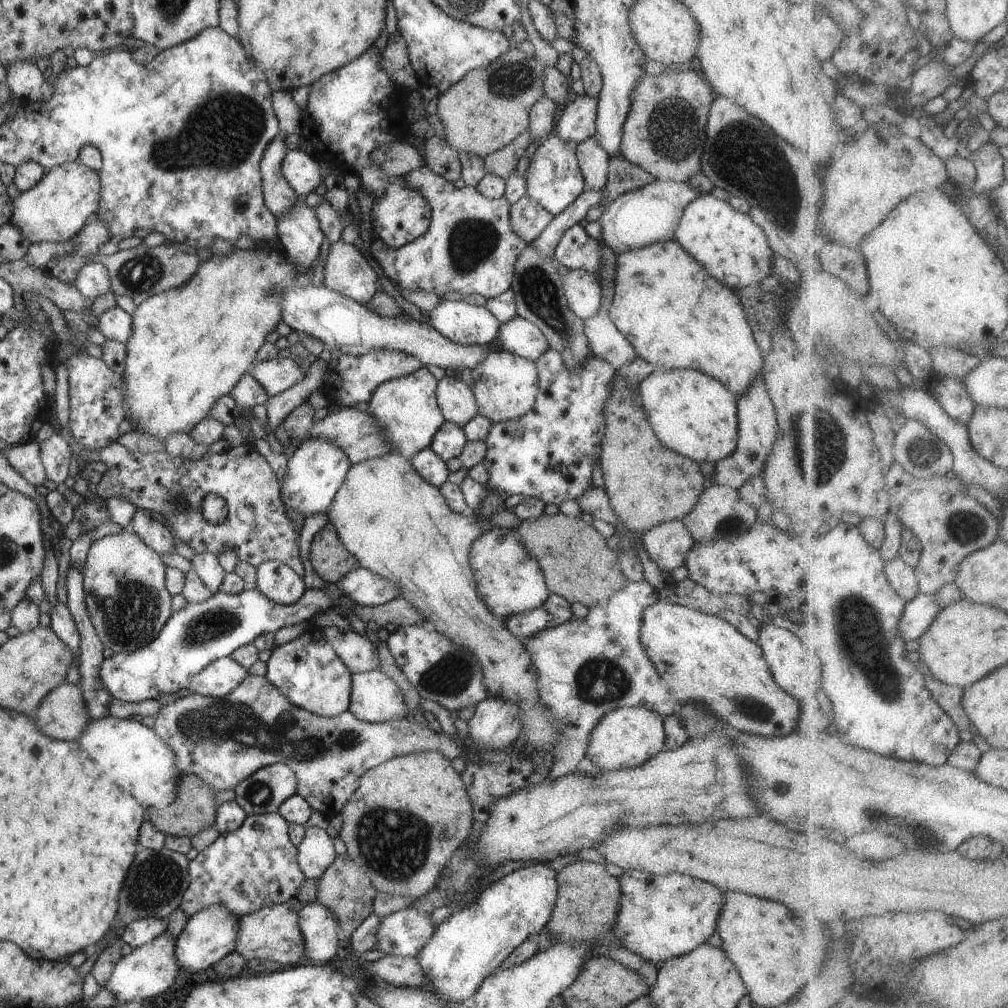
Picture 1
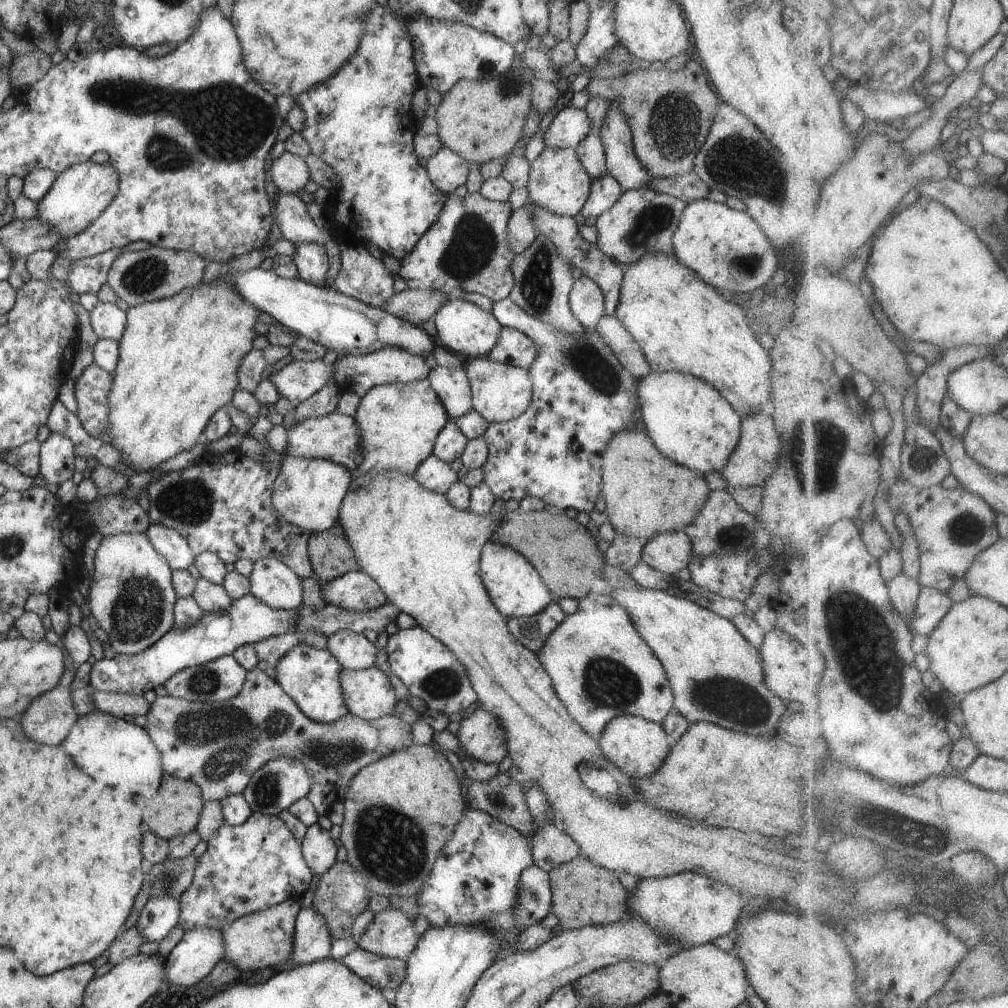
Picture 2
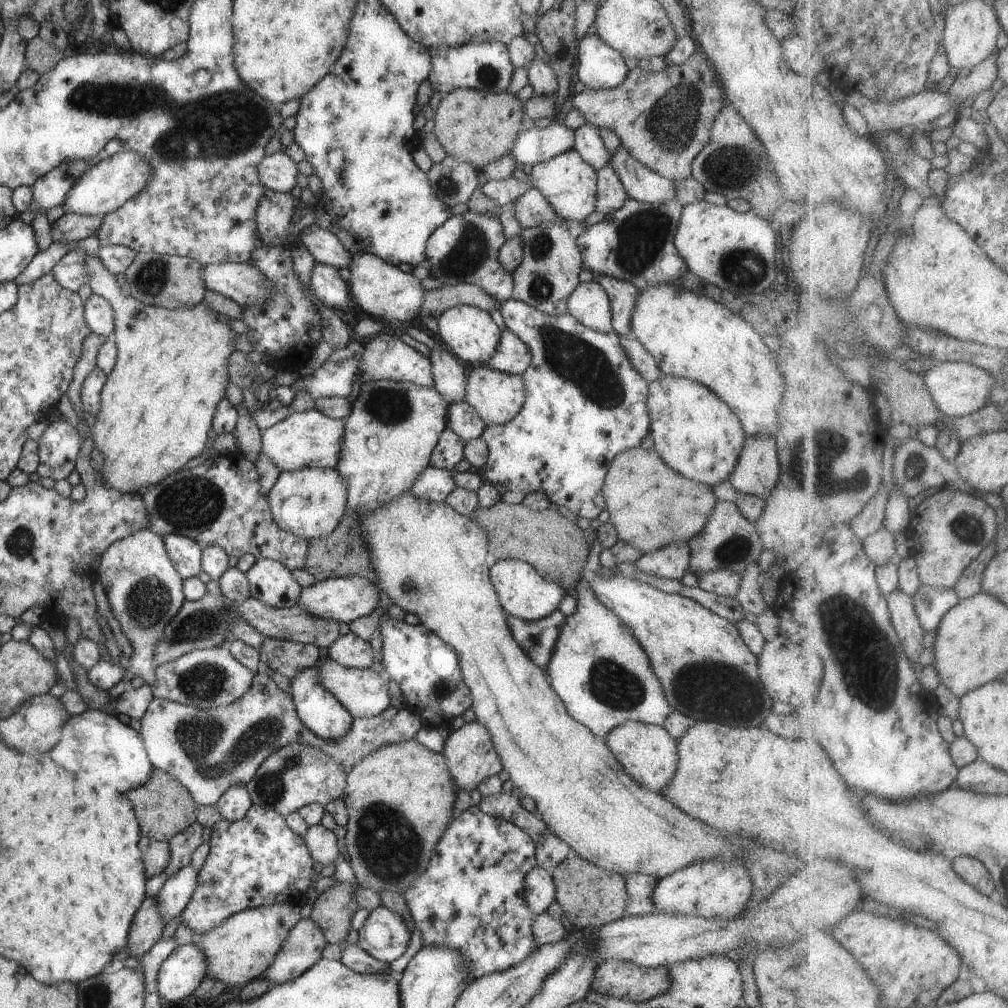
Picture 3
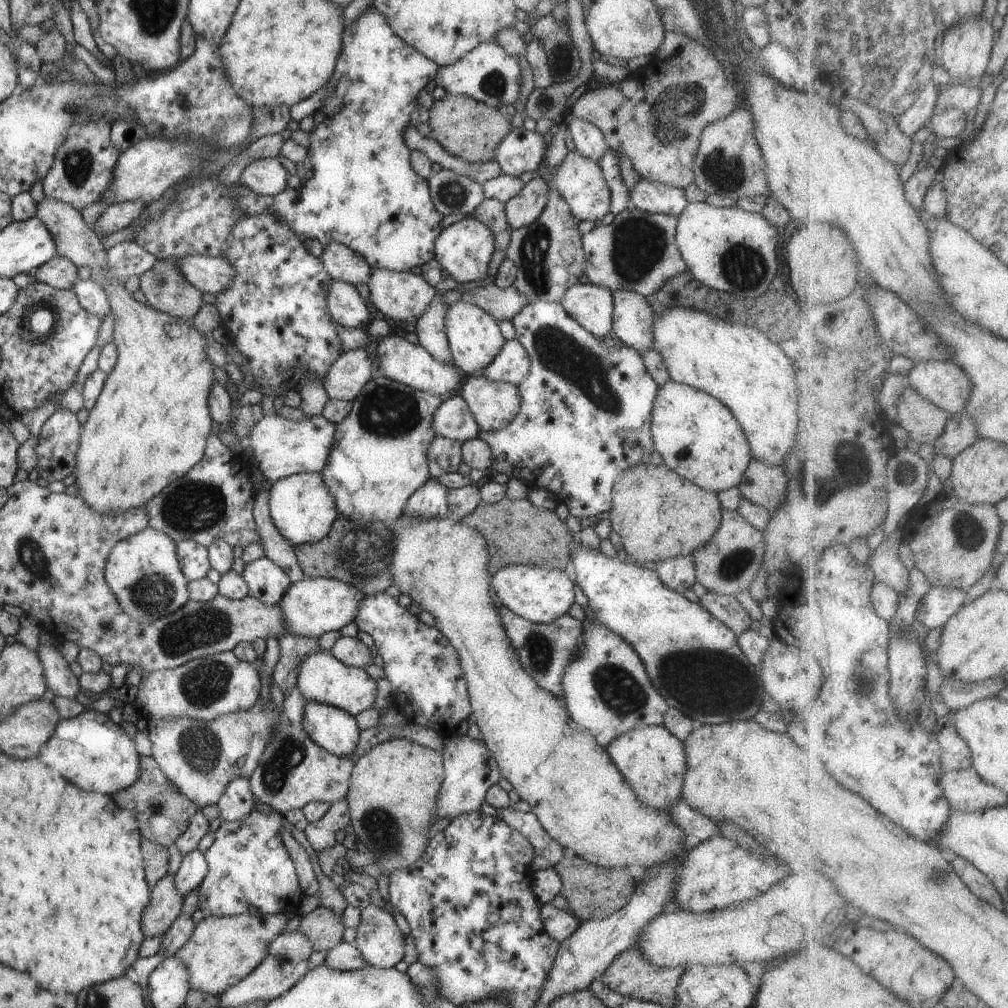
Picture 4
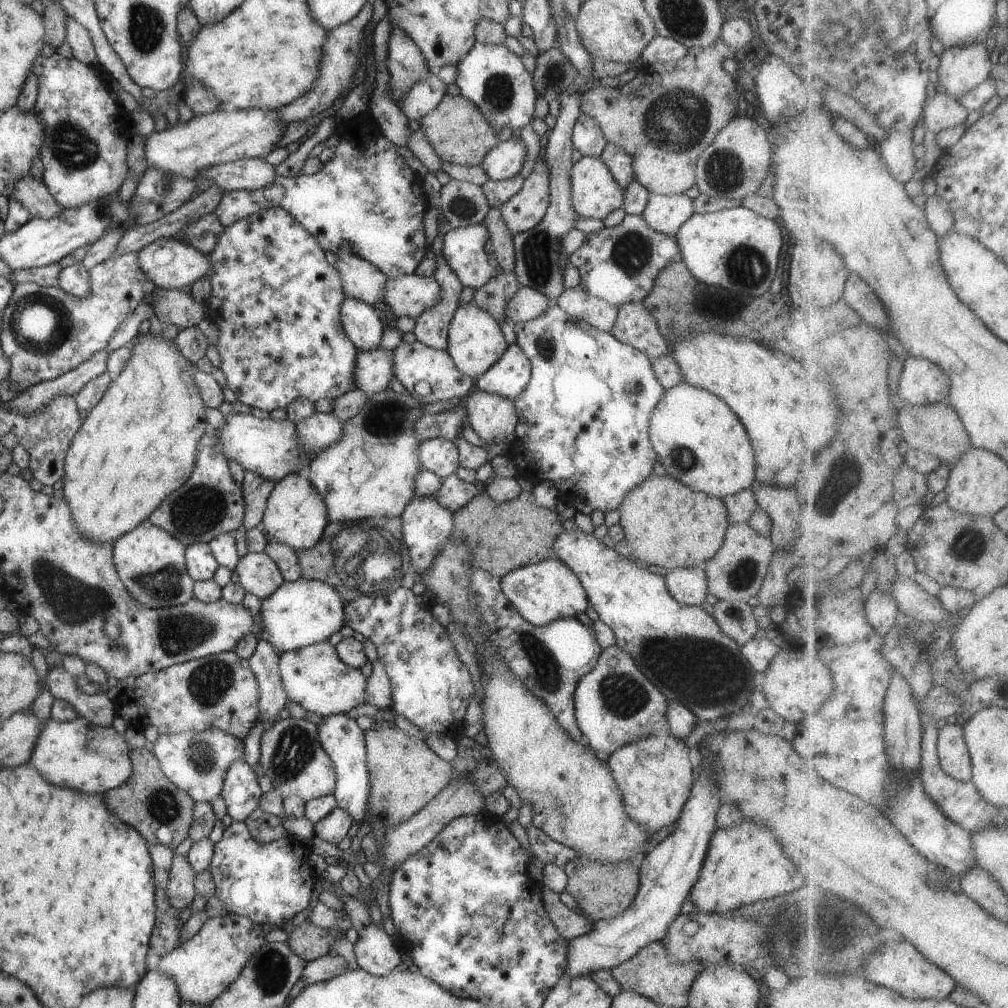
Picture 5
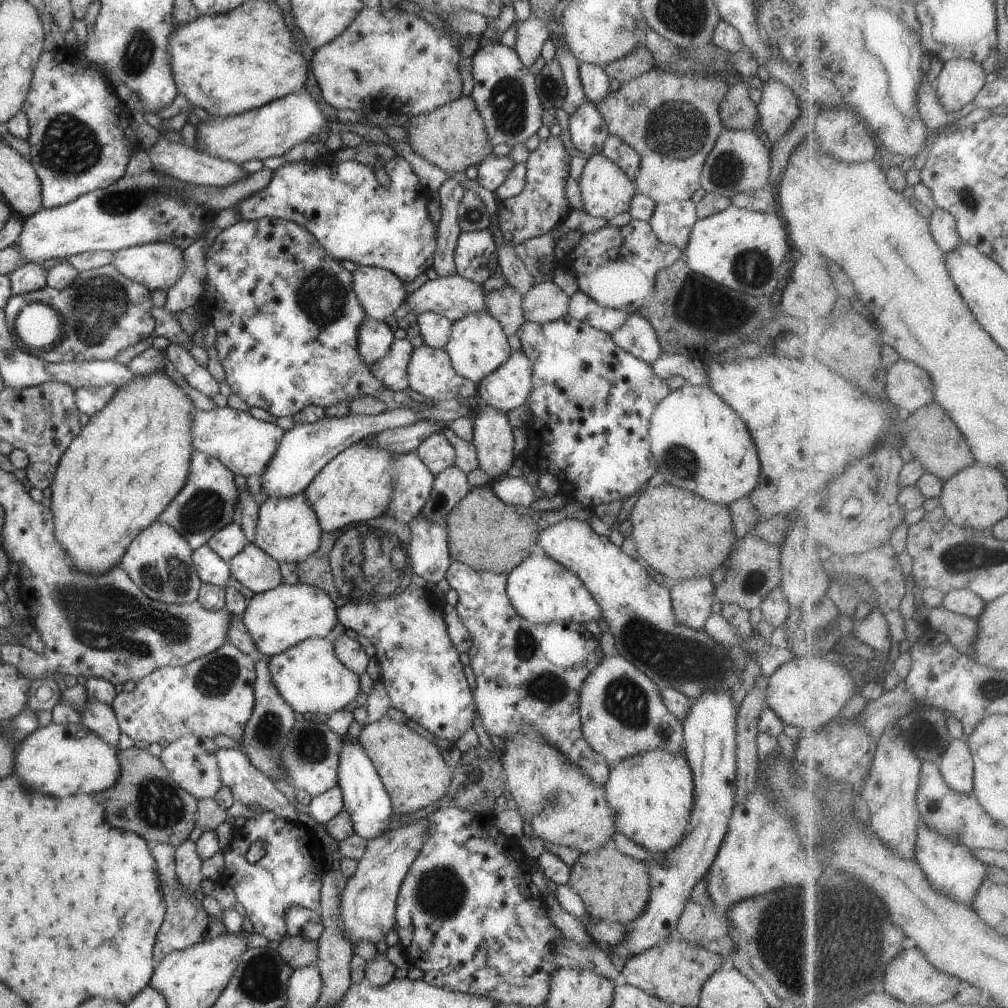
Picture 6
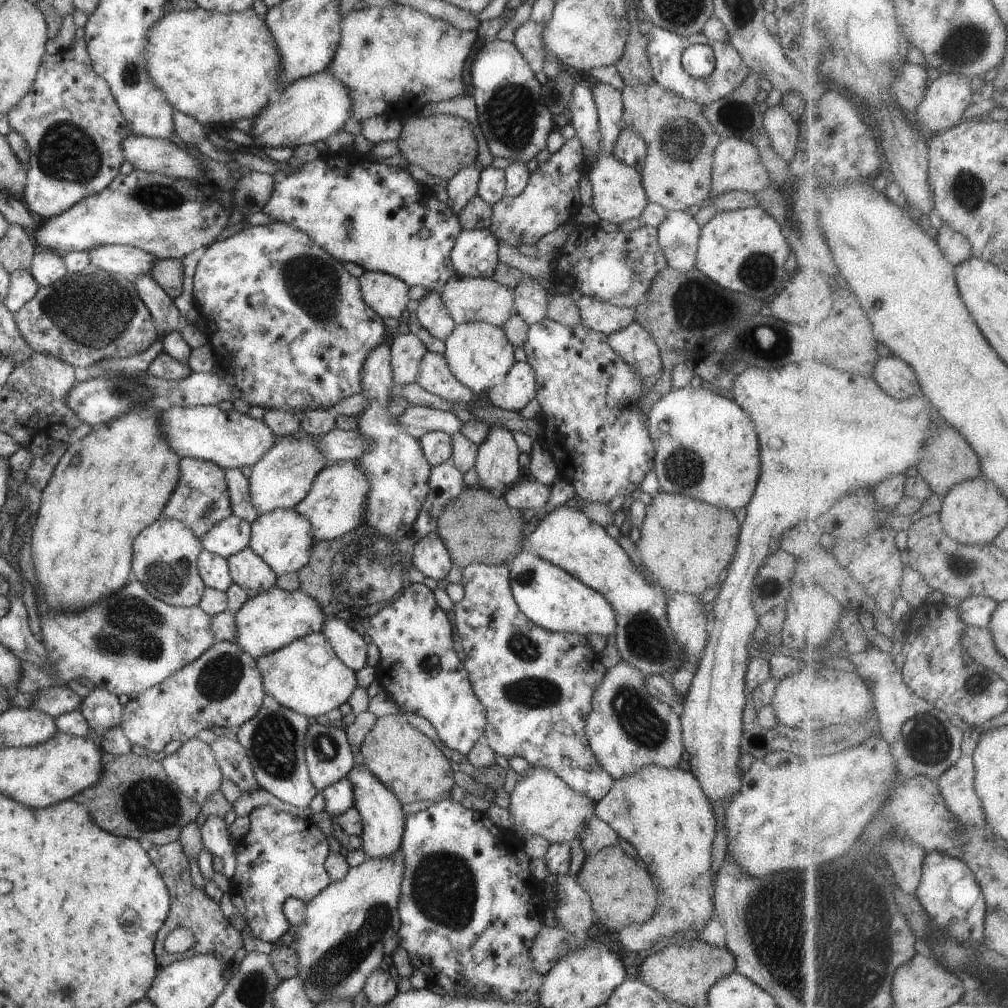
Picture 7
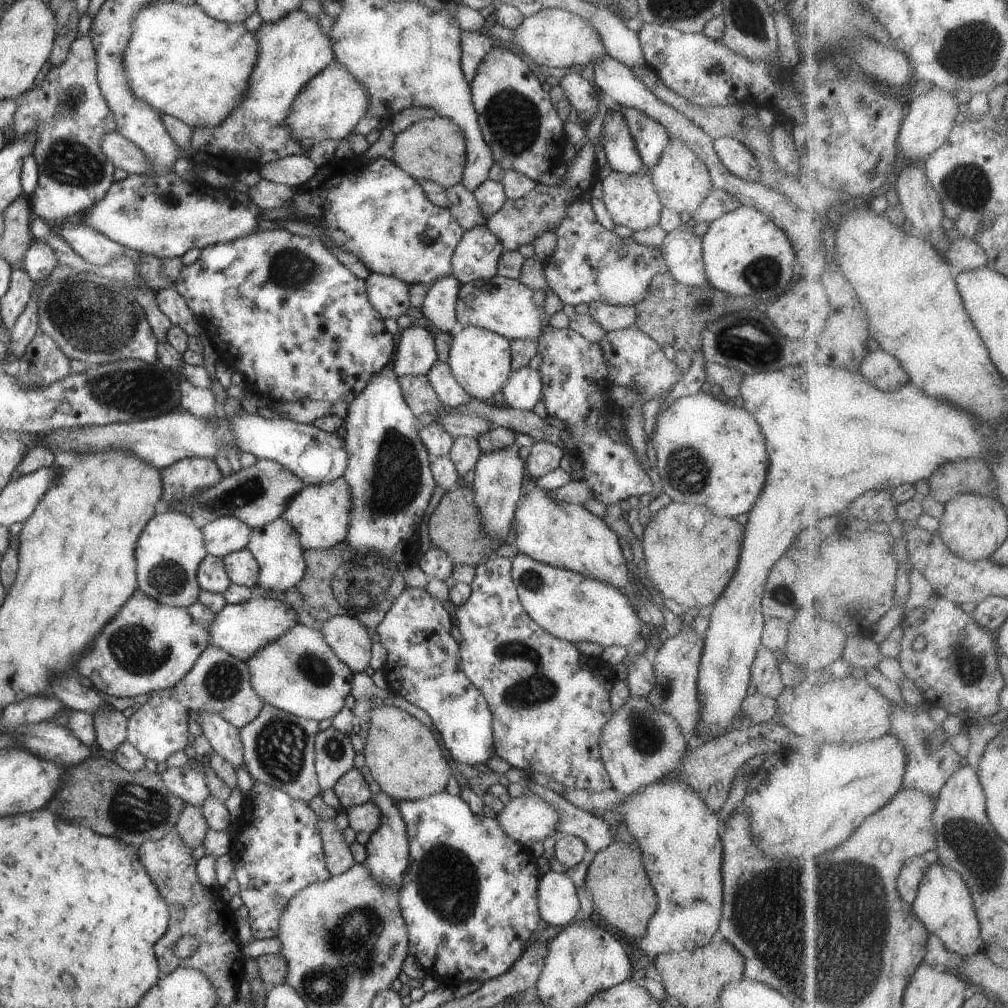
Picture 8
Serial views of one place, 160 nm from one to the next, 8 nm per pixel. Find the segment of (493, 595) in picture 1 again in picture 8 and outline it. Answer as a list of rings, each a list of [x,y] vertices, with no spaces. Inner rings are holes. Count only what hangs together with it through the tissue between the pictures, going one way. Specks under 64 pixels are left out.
[[[519,552],[511,559],[512,580],[524,610],[551,635],[571,643],[588,641],[605,648],[613,644],[630,646],[645,631],[642,612],[637,612],[631,600],[614,586],[539,563],[524,553]]]

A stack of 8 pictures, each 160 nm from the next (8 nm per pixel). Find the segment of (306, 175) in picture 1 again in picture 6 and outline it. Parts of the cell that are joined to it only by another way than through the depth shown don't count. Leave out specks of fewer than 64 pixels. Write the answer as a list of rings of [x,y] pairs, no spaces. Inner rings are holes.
[[[160,137],[158,144],[148,154],[153,164],[153,170],[160,172],[160,174],[170,175],[191,185],[225,187],[243,181],[249,174],[238,163],[223,161],[221,158],[213,157],[185,144],[170,142],[163,137]]]

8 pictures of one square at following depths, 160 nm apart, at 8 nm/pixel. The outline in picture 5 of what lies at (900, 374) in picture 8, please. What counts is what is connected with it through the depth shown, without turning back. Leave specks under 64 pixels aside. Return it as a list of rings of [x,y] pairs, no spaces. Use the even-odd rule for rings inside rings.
[[[910,356],[901,380],[904,402],[925,405],[950,402],[953,380],[943,366]]]

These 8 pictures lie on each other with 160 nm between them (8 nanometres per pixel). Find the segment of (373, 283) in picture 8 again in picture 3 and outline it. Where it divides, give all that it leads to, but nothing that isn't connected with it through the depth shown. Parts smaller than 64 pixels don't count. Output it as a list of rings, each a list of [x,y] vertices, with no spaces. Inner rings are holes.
[[[312,223],[298,235],[301,244],[306,246],[316,263],[324,263],[340,268],[350,268],[351,252],[329,230]]]

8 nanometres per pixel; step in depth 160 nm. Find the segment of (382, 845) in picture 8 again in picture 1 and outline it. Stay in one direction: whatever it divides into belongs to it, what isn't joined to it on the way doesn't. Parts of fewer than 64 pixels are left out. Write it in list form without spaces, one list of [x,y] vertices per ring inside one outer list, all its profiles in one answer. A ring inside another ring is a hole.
[[[306,630],[298,638],[274,647],[267,661],[265,677],[281,690],[294,706],[321,717],[333,717],[349,710],[353,673],[325,639],[323,631],[315,631]]]

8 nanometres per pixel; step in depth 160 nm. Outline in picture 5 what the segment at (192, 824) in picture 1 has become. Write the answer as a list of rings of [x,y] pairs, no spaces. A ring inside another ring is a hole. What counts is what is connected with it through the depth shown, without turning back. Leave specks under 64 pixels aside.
[[[138,747],[129,752],[129,757],[133,773],[122,786],[106,791],[104,800],[116,816],[128,822],[149,844],[162,843],[174,851],[175,847],[188,837],[195,802],[186,791],[174,786],[163,774],[159,760],[152,751]]]

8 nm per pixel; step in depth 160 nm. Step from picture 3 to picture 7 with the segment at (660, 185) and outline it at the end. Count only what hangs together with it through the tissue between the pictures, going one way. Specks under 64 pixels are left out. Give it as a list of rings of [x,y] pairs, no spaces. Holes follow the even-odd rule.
[[[689,210],[669,211],[657,226],[658,244],[668,266],[679,271],[694,267],[701,226]]]

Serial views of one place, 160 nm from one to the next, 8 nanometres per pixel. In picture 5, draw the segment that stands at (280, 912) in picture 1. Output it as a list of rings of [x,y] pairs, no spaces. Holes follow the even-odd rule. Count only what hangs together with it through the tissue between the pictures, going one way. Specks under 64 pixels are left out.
[[[230,913],[219,917],[210,917],[192,938],[180,943],[174,950],[161,957],[158,970],[175,980],[181,1002],[209,1005],[239,977],[246,963],[267,942],[265,936],[262,926],[255,925],[249,918],[231,915]]]

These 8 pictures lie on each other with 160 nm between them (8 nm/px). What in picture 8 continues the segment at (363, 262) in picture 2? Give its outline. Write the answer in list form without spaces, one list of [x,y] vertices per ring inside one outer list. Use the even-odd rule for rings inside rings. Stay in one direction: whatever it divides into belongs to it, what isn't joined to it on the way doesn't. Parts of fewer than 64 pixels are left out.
[[[494,275],[491,279],[461,284],[457,300],[457,321],[464,327],[478,326],[502,335],[509,341],[515,338],[529,338],[537,342],[541,337],[544,310],[533,300],[533,290],[518,279]]]

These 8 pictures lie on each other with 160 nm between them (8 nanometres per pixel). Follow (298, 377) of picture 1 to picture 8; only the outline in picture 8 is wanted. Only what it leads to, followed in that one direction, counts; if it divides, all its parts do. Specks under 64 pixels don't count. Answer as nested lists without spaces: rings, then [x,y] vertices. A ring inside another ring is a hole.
[[[411,325],[400,333],[394,346],[392,370],[397,377],[425,375],[438,361],[434,330]]]

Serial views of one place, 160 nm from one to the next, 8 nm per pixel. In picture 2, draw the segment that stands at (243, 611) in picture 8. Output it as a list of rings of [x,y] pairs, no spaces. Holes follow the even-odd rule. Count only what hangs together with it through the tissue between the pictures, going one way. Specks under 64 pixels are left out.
[[[348,571],[322,587],[326,603],[353,611],[374,610],[387,600],[378,583],[367,572]]]

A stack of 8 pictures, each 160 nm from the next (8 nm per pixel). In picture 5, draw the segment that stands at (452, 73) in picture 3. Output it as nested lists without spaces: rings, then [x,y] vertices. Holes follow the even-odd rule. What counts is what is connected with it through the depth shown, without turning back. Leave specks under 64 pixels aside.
[[[476,40],[468,54],[456,65],[456,86],[460,95],[471,100],[499,132],[502,128],[523,128],[535,120],[535,90],[533,74],[524,66],[522,59],[504,45],[489,45]]]

